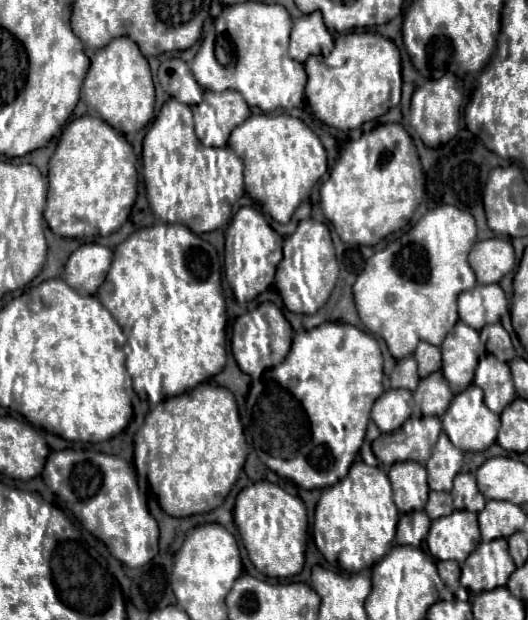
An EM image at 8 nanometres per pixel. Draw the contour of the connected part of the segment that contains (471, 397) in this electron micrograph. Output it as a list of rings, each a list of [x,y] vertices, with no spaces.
[[[470,385],[468,389],[464,389],[462,393],[454,395],[450,407],[446,409],[446,413],[442,415],[442,427],[446,431],[446,435],[450,437],[450,441],[454,443],[454,447],[462,449],[462,451],[484,451],[488,449],[498,435],[498,415],[492,413],[482,399],[482,389],[478,389],[476,385]]]

